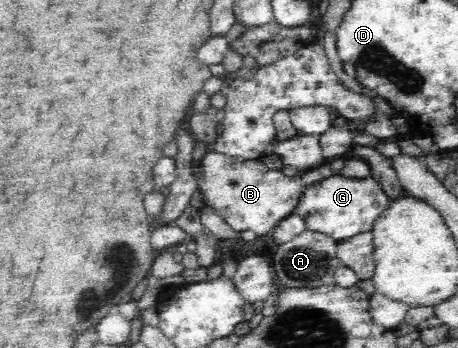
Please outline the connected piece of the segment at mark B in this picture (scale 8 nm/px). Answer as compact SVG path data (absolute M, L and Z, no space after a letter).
M215 150L205 152L201 169L198 191L203 195L205 205L213 207L235 232L249 229L257 237L271 233L293 213L307 185L335 174L326 162L307 170L302 176L291 177L283 174L282 170L266 168L261 159L243 160Z

